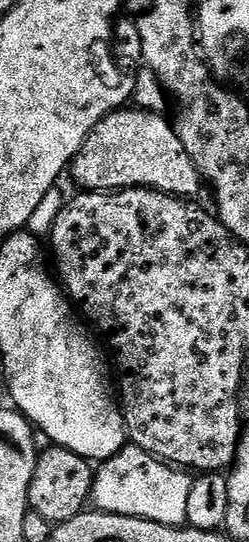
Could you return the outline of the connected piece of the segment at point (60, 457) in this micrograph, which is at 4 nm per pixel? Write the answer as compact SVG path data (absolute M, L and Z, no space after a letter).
M58 446L44 447L38 453L35 461L33 482L29 482L29 494L27 495L29 508L39 514L41 518L47 519L52 526L69 522L69 518L79 516L88 507L89 501L92 499L95 473L96 469L93 467L92 461L73 454L73 450Z

